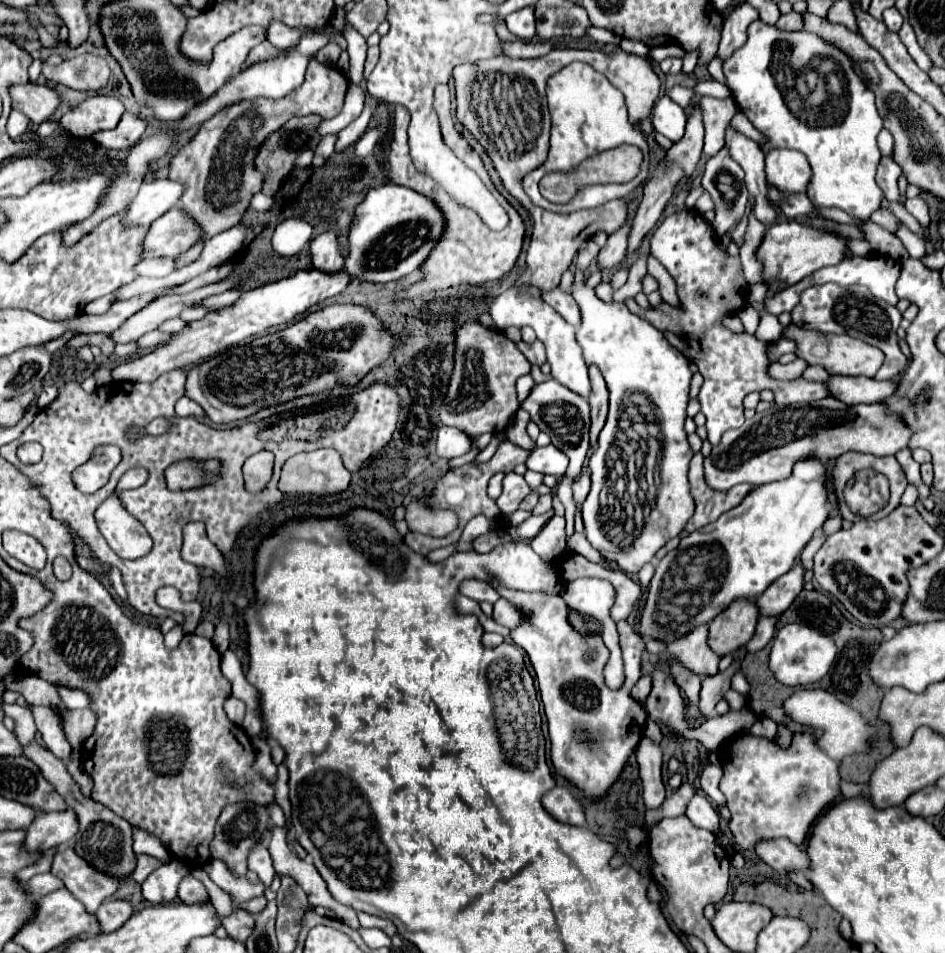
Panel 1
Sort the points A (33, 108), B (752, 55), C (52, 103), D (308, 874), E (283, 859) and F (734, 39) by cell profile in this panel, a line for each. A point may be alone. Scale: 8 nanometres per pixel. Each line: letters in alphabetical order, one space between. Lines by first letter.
A C
B
D E
F

